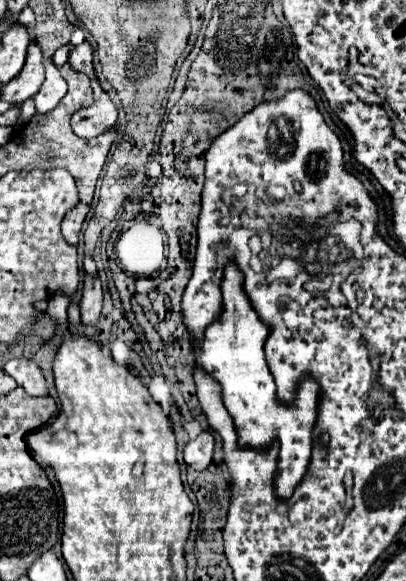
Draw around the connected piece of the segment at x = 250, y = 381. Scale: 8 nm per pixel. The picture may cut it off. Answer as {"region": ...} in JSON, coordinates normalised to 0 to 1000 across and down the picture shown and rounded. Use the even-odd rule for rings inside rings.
{"region":[[[559,454],[549,475],[549,540],[544,547],[510,561],[505,585],[485,609],[490,627],[549,664],[549,695],[579,723],[589,761],[599,768],[658,771],[677,754],[687,757],[687,809],[677,819],[682,854],[712,857],[727,836],[756,812],[766,788],[766,740],[781,719],[781,685],[786,668],[776,657],[756,654],[732,675],[732,688],[717,699],[682,692],[677,657],[658,633],[648,592],[658,582],[658,561],[638,551],[633,537],[618,530],[599,503],[599,475],[574,458]]]}

